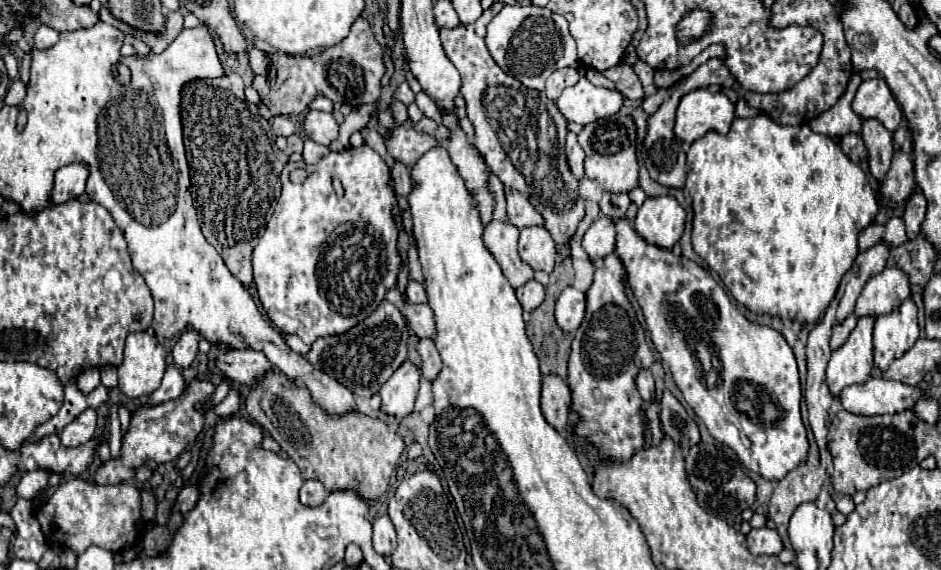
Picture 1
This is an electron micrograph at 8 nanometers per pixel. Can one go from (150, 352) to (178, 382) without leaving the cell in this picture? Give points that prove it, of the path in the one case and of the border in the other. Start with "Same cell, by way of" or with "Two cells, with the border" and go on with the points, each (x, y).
Two cells, with the border (142, 400), (147, 399), (147, 397), (152, 392), (154, 392), (154, 390), (156, 390), (156, 388), (158, 388), (158, 386), (161, 384), (167, 365)

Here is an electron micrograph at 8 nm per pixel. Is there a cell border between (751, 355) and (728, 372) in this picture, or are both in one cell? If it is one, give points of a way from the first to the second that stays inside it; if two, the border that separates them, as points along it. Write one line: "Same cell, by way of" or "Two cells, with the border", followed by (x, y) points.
Same cell, by way of (752, 371)

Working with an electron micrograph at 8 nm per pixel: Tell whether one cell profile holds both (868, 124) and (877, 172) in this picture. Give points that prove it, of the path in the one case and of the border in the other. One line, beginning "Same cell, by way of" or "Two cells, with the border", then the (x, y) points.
Same cell, by way of (873, 129)

